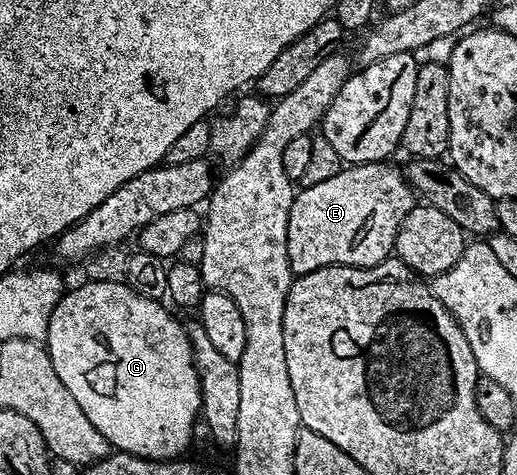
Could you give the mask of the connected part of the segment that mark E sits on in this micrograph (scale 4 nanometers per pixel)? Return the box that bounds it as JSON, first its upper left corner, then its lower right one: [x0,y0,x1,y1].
[287,162,416,273]

